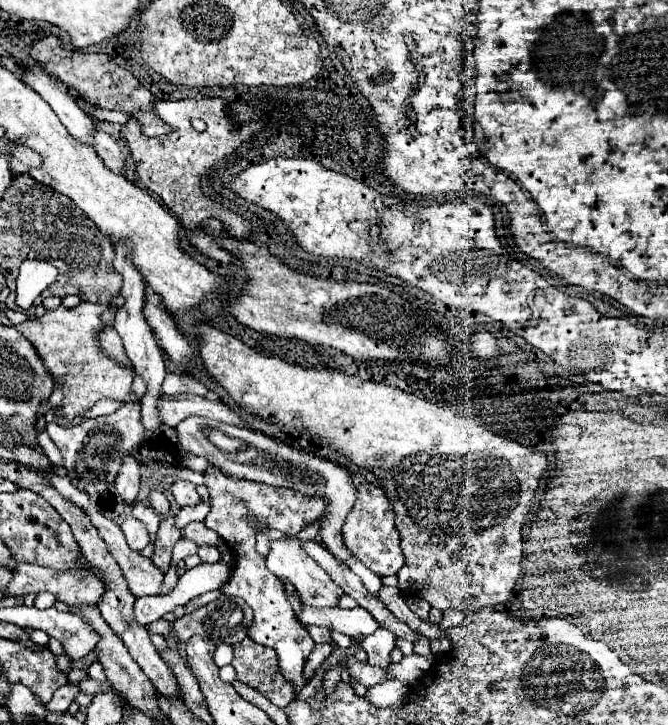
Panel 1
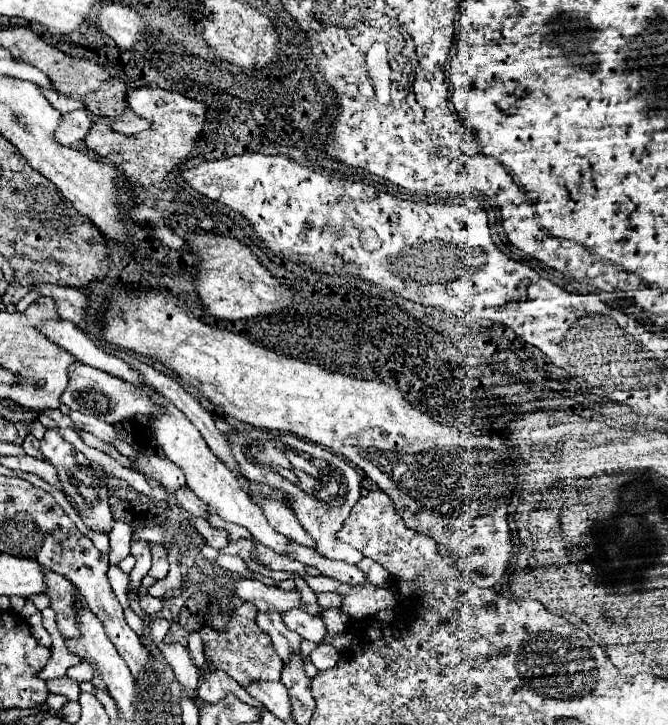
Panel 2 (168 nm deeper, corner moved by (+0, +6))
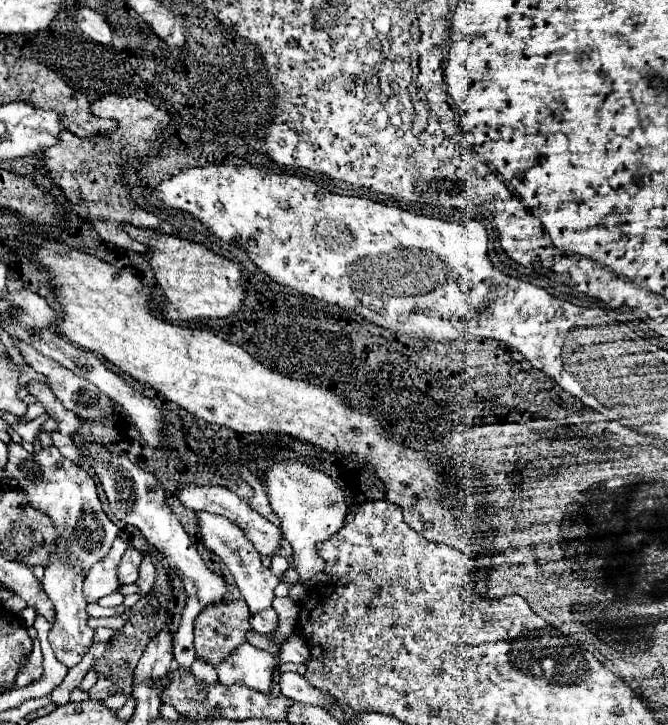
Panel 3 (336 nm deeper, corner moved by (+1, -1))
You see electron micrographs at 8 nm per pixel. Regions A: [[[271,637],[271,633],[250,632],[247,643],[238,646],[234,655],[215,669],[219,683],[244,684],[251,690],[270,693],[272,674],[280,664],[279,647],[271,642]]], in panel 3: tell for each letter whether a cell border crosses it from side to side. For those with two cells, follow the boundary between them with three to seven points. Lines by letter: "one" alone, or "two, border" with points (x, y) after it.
A: two, border (247, 643), (265, 649), (277, 657)

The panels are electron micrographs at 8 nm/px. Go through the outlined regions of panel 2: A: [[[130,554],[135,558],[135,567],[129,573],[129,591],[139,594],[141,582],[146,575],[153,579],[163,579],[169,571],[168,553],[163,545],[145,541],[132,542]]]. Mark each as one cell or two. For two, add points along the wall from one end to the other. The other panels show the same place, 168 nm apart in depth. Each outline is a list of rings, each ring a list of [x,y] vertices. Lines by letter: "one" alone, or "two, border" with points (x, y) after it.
A: two, border (148, 542), (147, 545), (151, 555), (148, 573)

